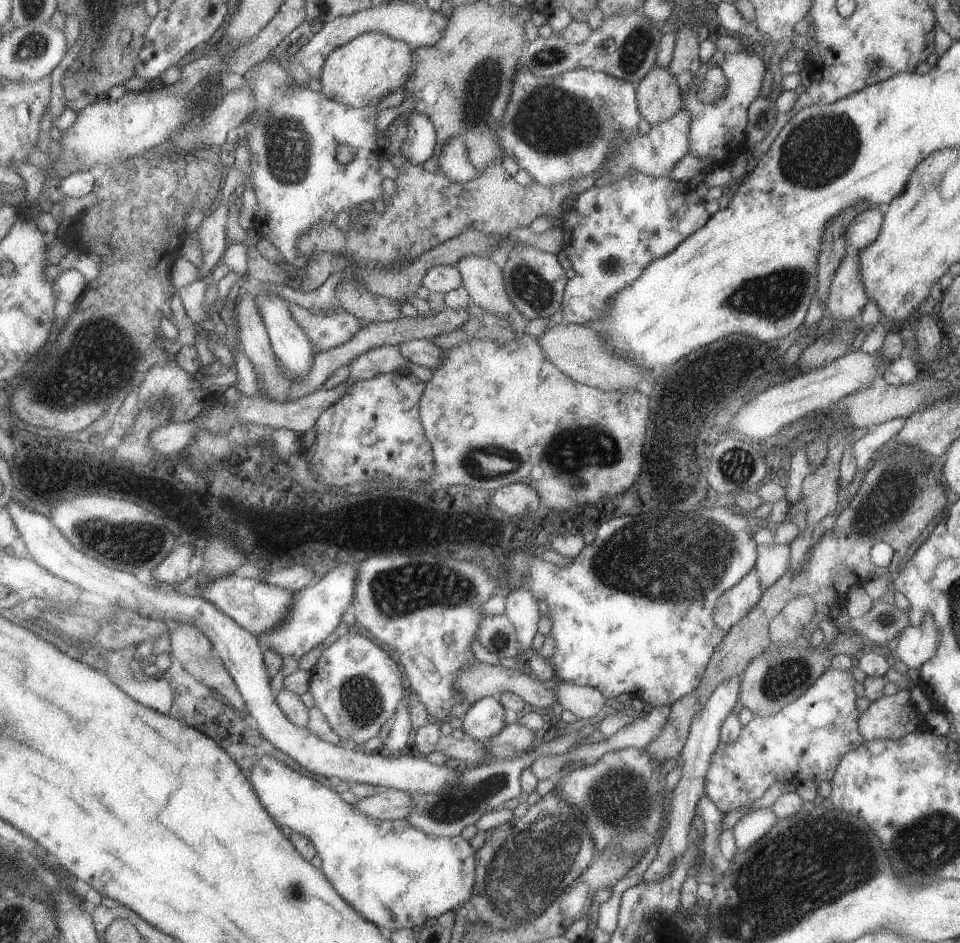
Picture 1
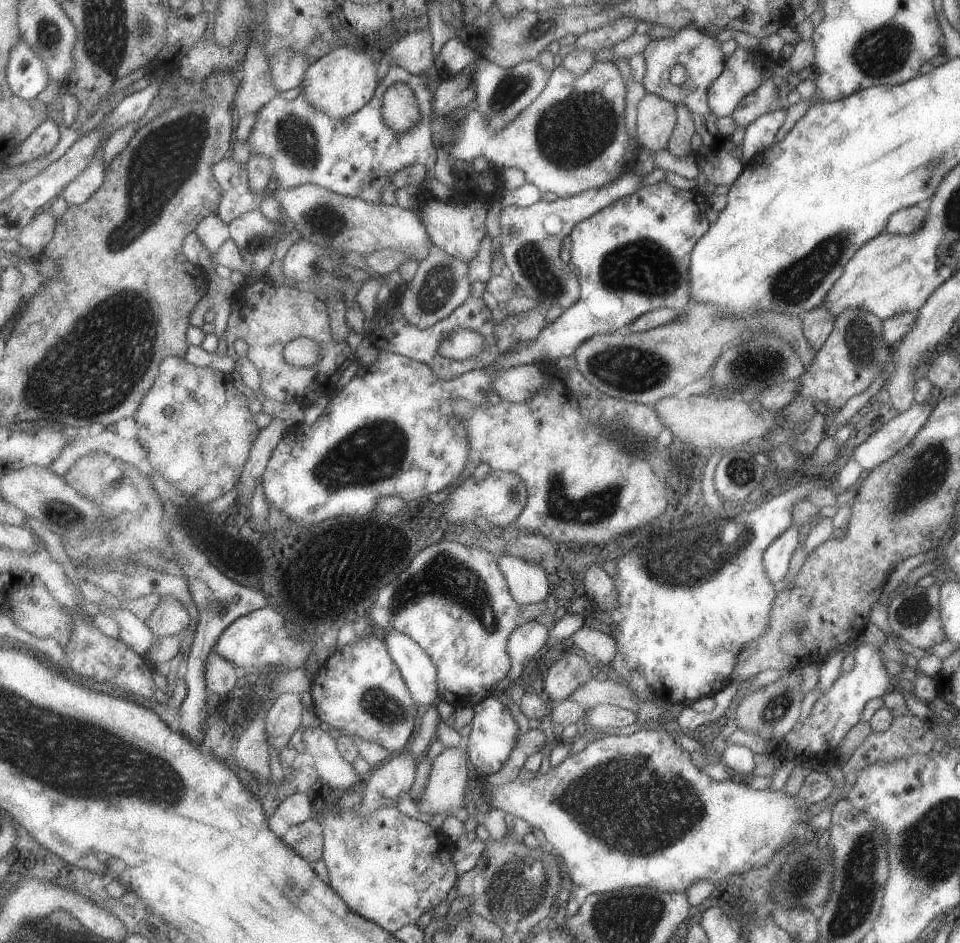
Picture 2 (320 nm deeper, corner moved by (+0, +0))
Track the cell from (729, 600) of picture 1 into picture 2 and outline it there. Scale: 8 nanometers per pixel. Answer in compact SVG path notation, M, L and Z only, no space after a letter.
M791 525L763 551L762 565L776 590L783 585L780 580L787 572L793 551L802 543L804 533L805 530Z

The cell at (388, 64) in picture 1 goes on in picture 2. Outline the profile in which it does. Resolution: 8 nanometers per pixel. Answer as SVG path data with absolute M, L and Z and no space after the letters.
M341 46L327 53L308 68L301 92L320 111L334 119L348 119L352 114L359 112L375 94L378 85L375 76L377 71L368 52L361 48L351 50Z

